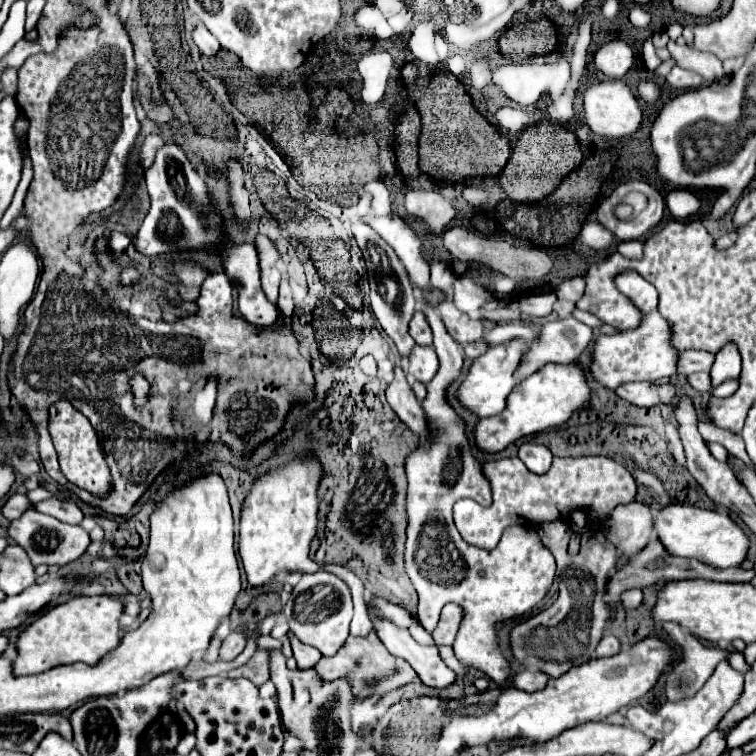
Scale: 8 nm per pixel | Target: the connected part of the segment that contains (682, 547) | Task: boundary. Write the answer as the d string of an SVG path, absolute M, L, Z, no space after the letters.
M667 505L655 517L655 533L657 539L663 543L665 551L675 557L697 559L711 567L739 567L747 555L749 539L743 529L721 511L713 509L699 509L689 505Z

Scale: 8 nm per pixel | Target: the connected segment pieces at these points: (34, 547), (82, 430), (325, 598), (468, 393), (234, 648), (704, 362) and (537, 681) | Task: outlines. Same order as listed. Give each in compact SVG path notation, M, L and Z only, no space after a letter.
M25 511L19 519L13 519L7 525L7 539L19 547L23 547L31 559L33 565L57 565L63 567L75 559L79 559L87 545L91 543L89 533L79 527L79 525L69 525L69 523L61 523L55 517L49 517L45 513L37 513L37 511Z
M61 399L61 401L55 401L53 405L49 405L47 417L49 417L49 435L51 435L51 441L53 441L57 457L59 457L61 473L67 477L67 481L81 489L87 489L95 497L109 497L113 493L109 465L105 461L99 435L93 429L93 425L89 423L89 419L83 413L79 413L79 409L75 409L71 405L71 401L67 401L67 399Z
M319 571L315 575L303 575L303 581L299 581L297 587L293 589L293 595L301 595L301 593L309 595L307 603L311 603L311 605L303 613L295 613L293 603L289 603L285 607L285 615L289 617L291 633L301 643L319 649L323 655L333 655L335 651L339 651L345 645L345 641L349 637L349 623L353 619L353 603L351 603L349 587L335 575Z
M511 341L507 345L495 345L491 347L485 355L477 357L473 361L473 365L469 367L469 373L463 377L463 381L459 383L457 387L457 399L459 399L459 405L469 409L473 415L477 415L479 419L485 419L485 417L493 417L493 415L499 415L503 411L503 405L505 405L505 399L507 395L511 393L511 389L519 383L513 373L515 373L515 367L519 365L521 361L521 353L527 351L527 345L523 343L517 343L517 341Z
M237 629L237 631L233 631L231 635L227 635L227 639L221 643L221 649L219 649L219 657L223 659L223 661L233 661L243 649L245 649L245 637L243 637L243 633L241 633L243 629Z
M681 351L677 355L677 373L679 375L687 375L687 373L695 373L695 371L709 371L713 359L715 357L711 353Z
M519 671L517 675L511 677L511 687L521 689L521 691L537 691L543 689L543 685L547 683L547 675L545 673L537 673L537 671Z

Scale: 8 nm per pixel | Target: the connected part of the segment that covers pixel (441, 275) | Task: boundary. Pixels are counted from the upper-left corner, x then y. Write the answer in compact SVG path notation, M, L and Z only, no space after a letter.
M433 261L430 263L430 281L435 289L439 289L439 291L445 293L445 299L447 301L451 301L455 276L445 263L441 261Z

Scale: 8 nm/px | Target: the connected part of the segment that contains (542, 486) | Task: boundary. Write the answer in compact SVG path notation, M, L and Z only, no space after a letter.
M519 457L483 463L481 471L491 483L493 505L481 507L475 501L457 501L453 517L461 537L483 549L493 549L507 525L535 527L541 521L569 517L573 511L585 511L591 517L593 527L597 527L599 519L605 519L619 503L631 503L637 493L631 473L609 457L555 457L551 469L543 475L527 471Z

